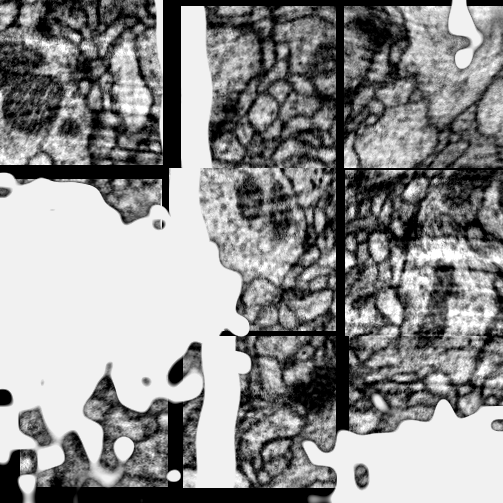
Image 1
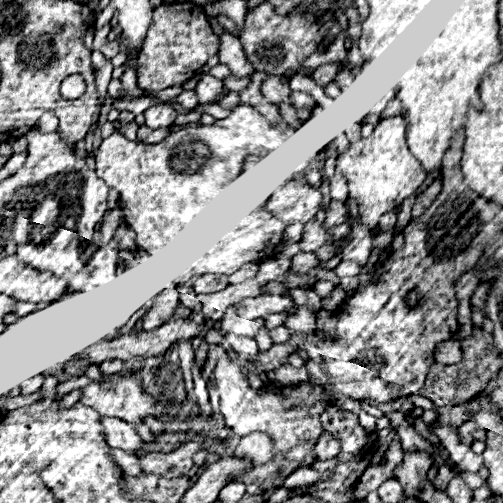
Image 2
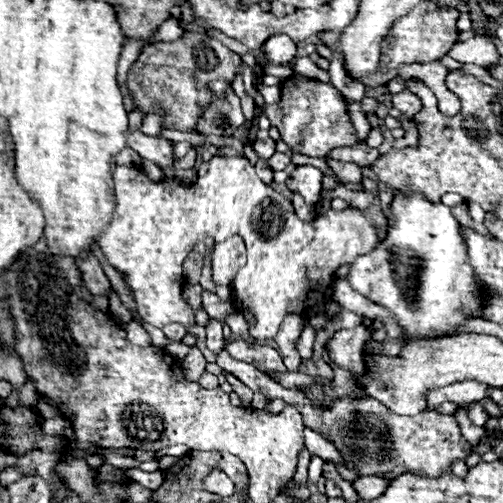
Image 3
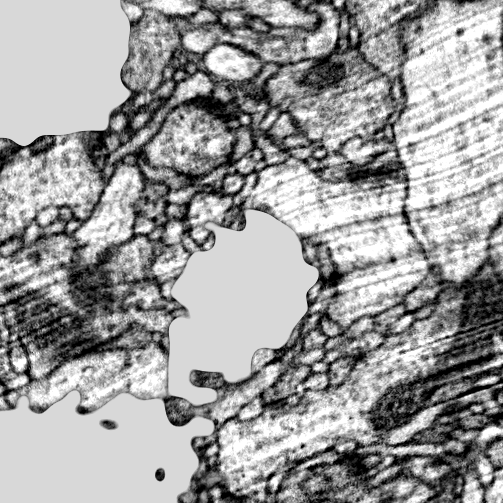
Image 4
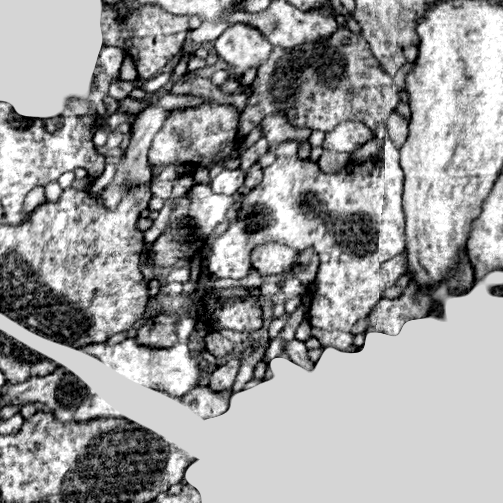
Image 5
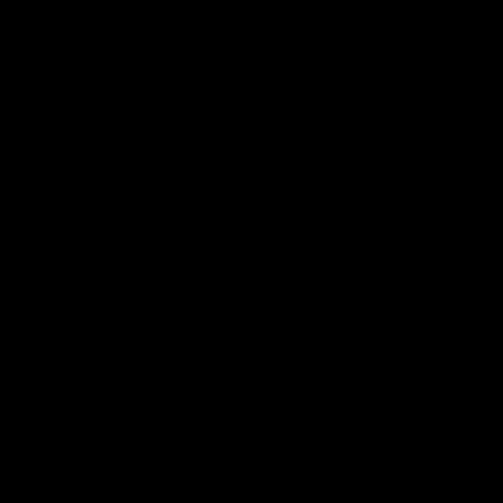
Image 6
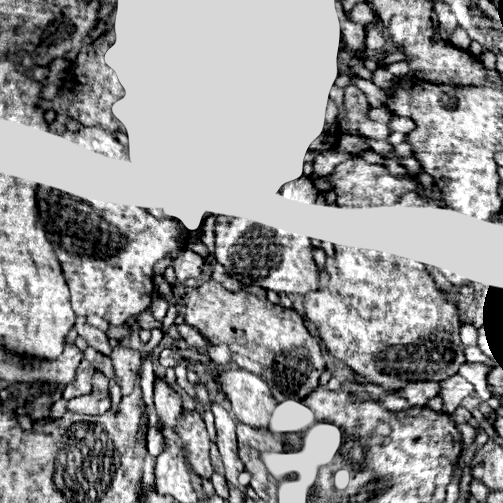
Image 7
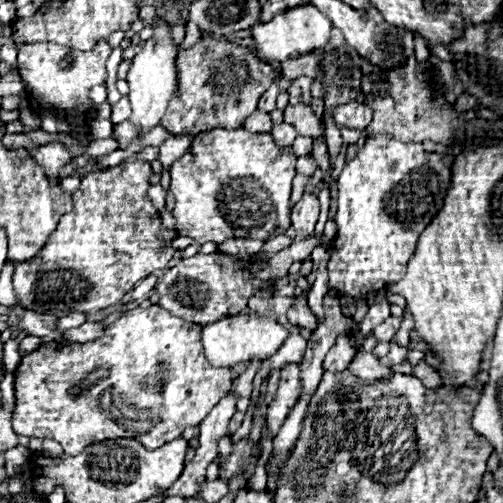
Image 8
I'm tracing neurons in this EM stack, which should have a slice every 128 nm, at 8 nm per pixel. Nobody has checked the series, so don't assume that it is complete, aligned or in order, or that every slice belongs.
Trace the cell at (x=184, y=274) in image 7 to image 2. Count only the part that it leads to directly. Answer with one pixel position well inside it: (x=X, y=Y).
(x=296, y=203)

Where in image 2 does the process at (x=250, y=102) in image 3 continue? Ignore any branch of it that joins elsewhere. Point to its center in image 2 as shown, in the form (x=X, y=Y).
(x=236, y=7)

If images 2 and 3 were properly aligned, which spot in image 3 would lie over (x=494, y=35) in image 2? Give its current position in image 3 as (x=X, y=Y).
(x=4, y=82)

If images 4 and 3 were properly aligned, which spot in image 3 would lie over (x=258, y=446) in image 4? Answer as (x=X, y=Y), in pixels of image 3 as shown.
(x=263, y=443)

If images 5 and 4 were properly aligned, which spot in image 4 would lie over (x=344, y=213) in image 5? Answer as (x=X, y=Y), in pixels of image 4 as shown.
(x=346, y=219)

